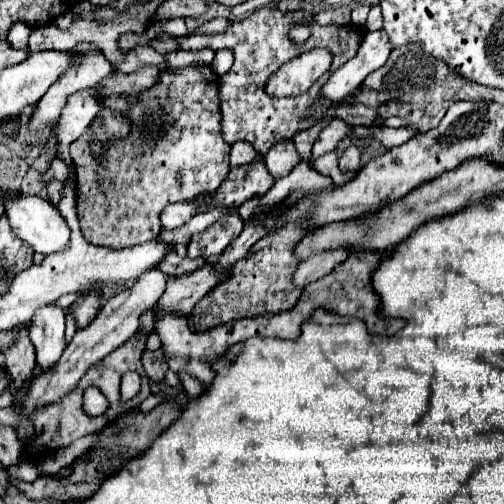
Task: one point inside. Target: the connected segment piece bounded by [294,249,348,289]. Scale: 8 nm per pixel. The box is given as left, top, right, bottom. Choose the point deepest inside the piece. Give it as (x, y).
(308, 271)

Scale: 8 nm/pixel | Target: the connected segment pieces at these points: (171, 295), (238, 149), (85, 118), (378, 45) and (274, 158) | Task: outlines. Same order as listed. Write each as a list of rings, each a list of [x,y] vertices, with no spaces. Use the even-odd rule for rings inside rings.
[[[208,263],[206,267],[198,269],[192,275],[180,275],[180,277],[168,277],[166,281],[166,289],[160,297],[160,301],[152,307],[154,309],[162,309],[162,311],[170,311],[170,313],[180,313],[180,315],[190,315],[194,305],[214,287],[218,285],[224,277],[228,277],[228,271],[220,273],[214,271],[212,263]]]
[[[234,143],[232,145],[232,151],[230,151],[230,167],[242,167],[242,165],[248,165],[248,161],[256,159],[256,151],[246,145],[246,143]]]
[[[96,89],[76,91],[74,95],[68,97],[68,103],[60,115],[60,123],[54,129],[58,137],[58,157],[62,157],[66,165],[72,163],[68,155],[70,143],[86,129],[88,121],[92,121],[92,117],[96,117],[100,109],[102,109],[102,101]]]
[[[384,29],[370,31],[364,37],[356,57],[330,73],[328,81],[320,89],[324,101],[340,101],[348,97],[348,93],[354,93],[368,73],[380,69],[386,63],[390,51],[392,47]]]
[[[280,141],[268,151],[268,157],[264,155],[264,161],[270,175],[274,179],[280,179],[286,177],[292,171],[292,167],[300,161],[300,153],[296,151],[292,141]]]

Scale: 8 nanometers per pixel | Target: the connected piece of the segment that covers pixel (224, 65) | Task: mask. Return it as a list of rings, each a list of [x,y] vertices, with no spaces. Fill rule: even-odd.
[[[220,49],[220,51],[216,51],[216,57],[212,61],[212,69],[218,75],[224,75],[232,67],[232,61],[234,61],[234,53],[230,49]]]

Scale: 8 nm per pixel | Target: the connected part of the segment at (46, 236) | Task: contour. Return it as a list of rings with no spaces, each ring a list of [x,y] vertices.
[[[18,197],[18,199],[10,199],[6,203],[6,217],[10,219],[12,231],[26,241],[36,253],[58,253],[64,251],[68,247],[70,241],[70,227],[66,223],[66,219],[62,217],[62,213],[58,211],[56,205],[52,205],[50,201],[42,199],[42,197]]]

